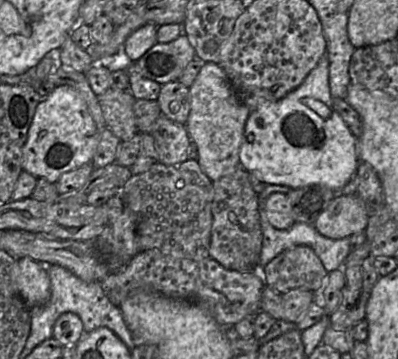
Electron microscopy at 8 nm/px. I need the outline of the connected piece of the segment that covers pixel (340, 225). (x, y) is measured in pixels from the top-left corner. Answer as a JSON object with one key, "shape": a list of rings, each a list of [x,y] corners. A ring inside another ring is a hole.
{"shape":[[[358,194],[336,195],[317,217],[314,226],[327,238],[342,239],[365,231],[368,217]]]}

